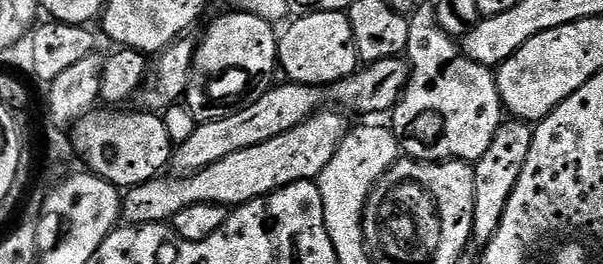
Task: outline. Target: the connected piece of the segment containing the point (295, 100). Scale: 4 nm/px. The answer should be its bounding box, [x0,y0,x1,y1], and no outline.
[171,57,409,176]

